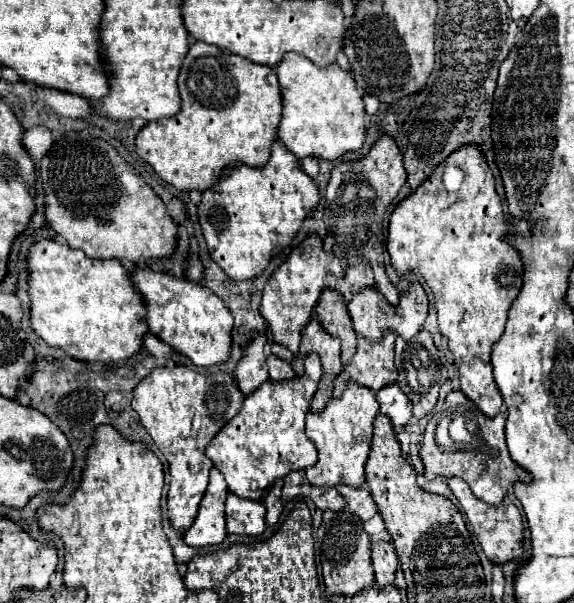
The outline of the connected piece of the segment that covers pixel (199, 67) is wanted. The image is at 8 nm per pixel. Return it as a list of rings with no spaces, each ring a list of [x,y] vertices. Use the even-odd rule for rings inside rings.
[[[196,42],[190,46],[180,66],[178,90],[182,98],[180,112],[170,118],[148,122],[136,136],[136,154],[142,160],[146,160],[162,180],[186,192],[206,190],[218,180],[222,168],[228,164],[242,162],[248,166],[262,166],[268,162],[270,144],[276,140],[276,128],[282,114],[280,88],[274,68],[226,52],[226,70],[224,70],[224,50],[220,50],[218,46],[210,46],[206,42]]]

